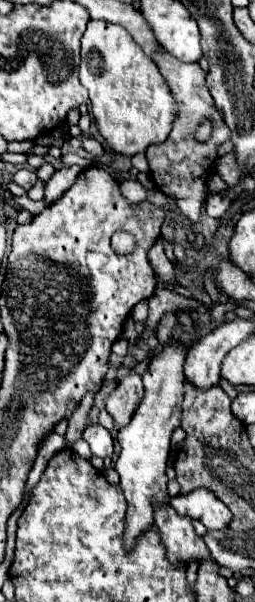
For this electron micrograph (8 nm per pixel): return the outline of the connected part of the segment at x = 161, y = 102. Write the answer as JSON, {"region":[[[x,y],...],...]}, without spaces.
{"region":[[[90,20],[82,36],[80,82],[90,92],[90,104],[98,132],[106,144],[124,156],[144,152],[150,144],[162,144],[176,118],[176,102],[158,66],[118,24]]]}

